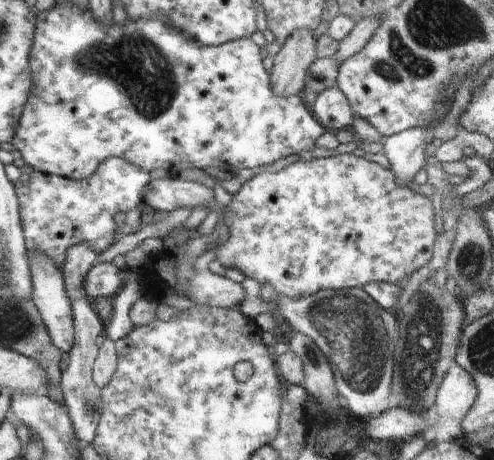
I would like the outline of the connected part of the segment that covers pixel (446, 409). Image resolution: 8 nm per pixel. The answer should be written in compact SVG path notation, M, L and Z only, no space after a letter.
M458 364L450 367L440 383L436 402L442 422L423 432L421 437L426 444L461 438L460 421L474 404L477 394L476 383L468 371Z

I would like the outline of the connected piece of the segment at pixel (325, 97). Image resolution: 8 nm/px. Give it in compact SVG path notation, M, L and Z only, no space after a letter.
M334 85L323 90L314 101L312 113L327 131L351 129L353 112L344 93Z

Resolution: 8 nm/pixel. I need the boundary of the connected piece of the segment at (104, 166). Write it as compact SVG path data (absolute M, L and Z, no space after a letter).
M109 156L94 171L94 174L87 179L75 181L68 177L44 174L40 171L32 171L30 182L21 184L18 180L13 187L17 192L20 209L20 220L23 228L25 248L28 251L36 249L44 251L61 268L66 251L72 245L88 245L97 254L104 252L116 242L114 233L117 226L114 223L114 216L118 212L126 212L132 215L135 211L143 208L142 200L144 187L150 182L150 171L133 165L125 158Z

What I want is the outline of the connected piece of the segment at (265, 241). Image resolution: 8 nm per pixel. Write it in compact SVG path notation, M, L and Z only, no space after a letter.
M343 153L328 158L318 158L311 162L303 162L296 158L287 160L272 168L270 171L258 173L247 181L238 192L233 194L230 211L224 215L226 223L225 238L217 248L217 260L227 268L238 268L248 278L253 278L260 284L269 283L274 287L276 296L286 295L296 298L302 295L311 295L321 290L347 290L354 287L363 287L368 283L385 282L397 284L398 281L410 276L424 264L428 264L433 253L433 244L436 232L433 222L433 208L428 198L400 186L395 174L389 169L369 162L364 157L357 157L354 153Z

